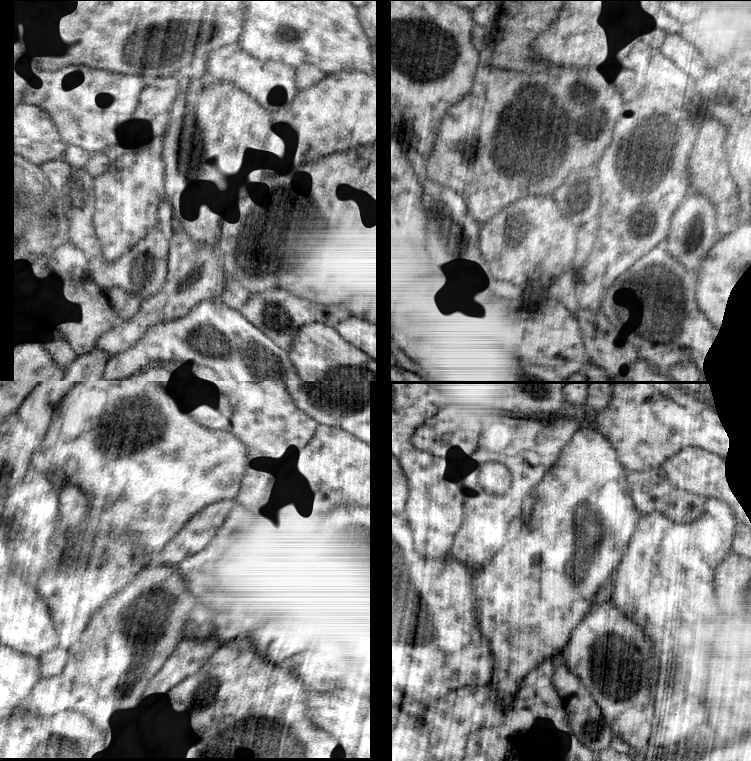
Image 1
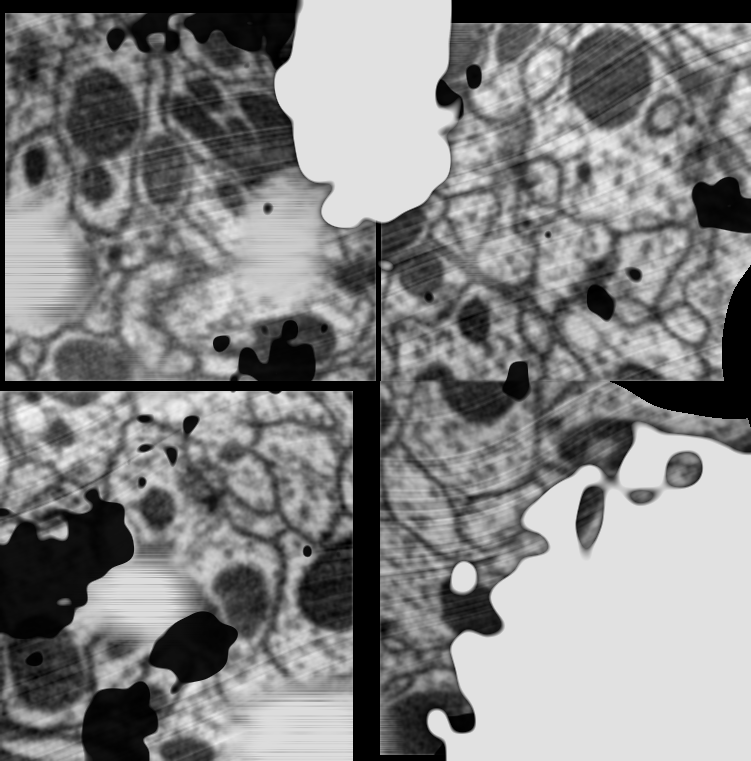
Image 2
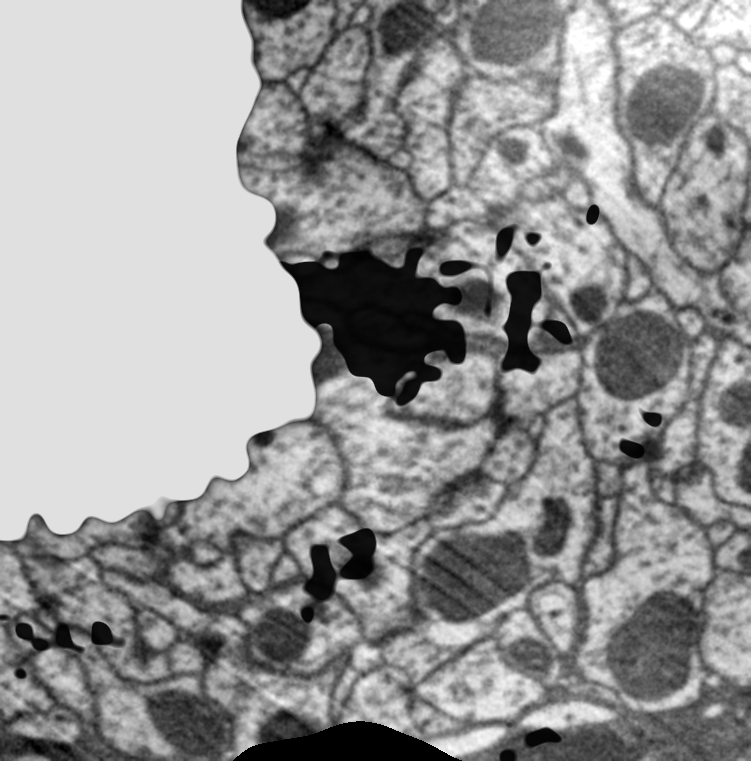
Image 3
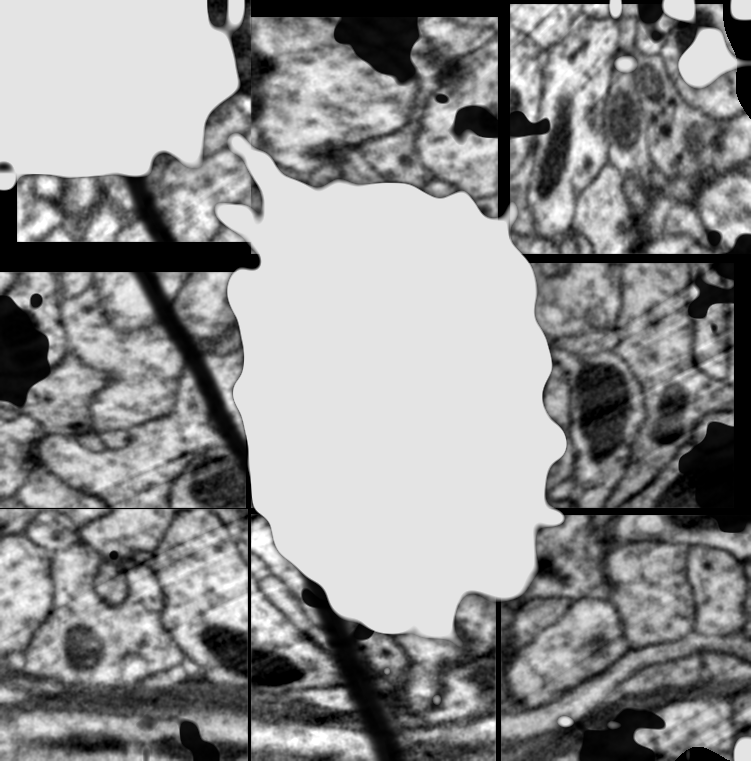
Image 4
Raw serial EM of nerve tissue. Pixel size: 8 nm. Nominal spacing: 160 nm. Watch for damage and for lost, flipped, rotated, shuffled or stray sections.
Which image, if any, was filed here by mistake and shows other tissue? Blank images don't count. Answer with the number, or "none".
none

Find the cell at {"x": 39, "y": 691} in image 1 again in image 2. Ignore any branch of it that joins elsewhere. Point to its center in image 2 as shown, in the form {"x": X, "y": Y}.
{"x": 567, "y": 251}

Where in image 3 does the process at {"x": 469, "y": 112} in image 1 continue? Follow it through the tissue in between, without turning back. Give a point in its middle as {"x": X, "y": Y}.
{"x": 484, "y": 108}

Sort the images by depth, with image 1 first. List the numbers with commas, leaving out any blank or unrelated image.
1, 2, 3, 4

